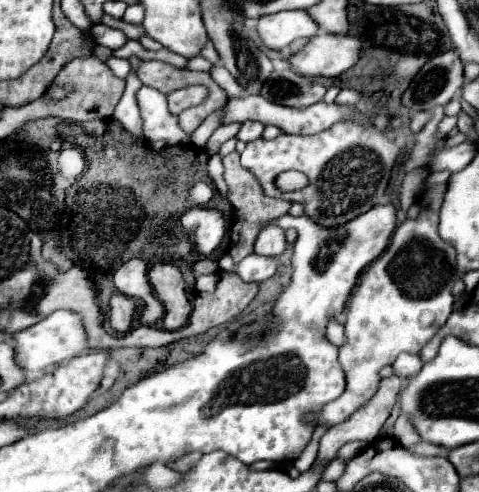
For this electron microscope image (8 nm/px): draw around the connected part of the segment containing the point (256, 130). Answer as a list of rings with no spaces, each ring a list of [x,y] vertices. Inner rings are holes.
[[[250,120],[250,124],[242,124],[242,128],[240,128],[236,138],[244,140],[244,142],[252,142],[252,140],[262,138],[262,132],[264,132],[264,124]]]

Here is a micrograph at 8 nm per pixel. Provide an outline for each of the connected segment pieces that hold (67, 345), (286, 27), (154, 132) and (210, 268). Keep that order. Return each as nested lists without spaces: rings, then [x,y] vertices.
[[[56,310],[50,316],[46,316],[42,322],[16,332],[14,334],[14,350],[18,350],[18,364],[24,368],[26,382],[40,380],[46,374],[52,374],[60,366],[70,364],[78,356],[86,356],[90,352],[98,352],[87,345],[88,334],[82,322],[82,316],[72,310]]]
[[[284,10],[258,20],[258,34],[266,46],[284,50],[298,38],[312,38],[320,30],[308,10]]]
[[[142,86],[136,92],[136,102],[142,116],[142,128],[148,142],[166,140],[170,146],[190,142],[190,136],[178,126],[176,116],[168,112],[166,96],[158,90]]]
[[[202,258],[196,262],[196,278],[202,274],[214,274],[218,270],[218,264],[212,258]]]

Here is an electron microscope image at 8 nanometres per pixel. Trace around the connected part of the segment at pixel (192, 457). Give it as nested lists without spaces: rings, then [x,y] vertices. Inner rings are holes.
[[[190,452],[190,454],[182,456],[180,460],[172,462],[172,464],[170,464],[170,468],[176,468],[178,472],[186,472],[186,470],[188,470],[188,468],[192,468],[200,458],[202,458],[202,454],[200,454],[200,452]]]

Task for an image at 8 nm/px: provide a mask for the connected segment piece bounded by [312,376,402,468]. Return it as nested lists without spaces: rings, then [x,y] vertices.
[[[398,376],[382,378],[378,392],[372,396],[372,400],[370,400],[366,406],[362,406],[354,416],[350,416],[350,420],[338,424],[338,426],[332,426],[332,428],[322,436],[322,440],[320,440],[320,450],[318,450],[318,456],[316,456],[314,464],[312,464],[312,468],[314,468],[314,466],[316,466],[316,468],[322,468],[322,466],[326,466],[324,462],[332,462],[332,460],[338,456],[338,448],[344,446],[344,444],[348,444],[348,442],[372,442],[374,438],[378,438],[378,436],[380,436],[380,430],[382,430],[382,426],[384,426],[384,422],[386,422],[386,418],[390,416],[390,410],[392,410],[394,402],[396,402],[396,394],[398,394],[398,390],[400,390],[400,384],[402,384],[402,380],[400,380]]]

